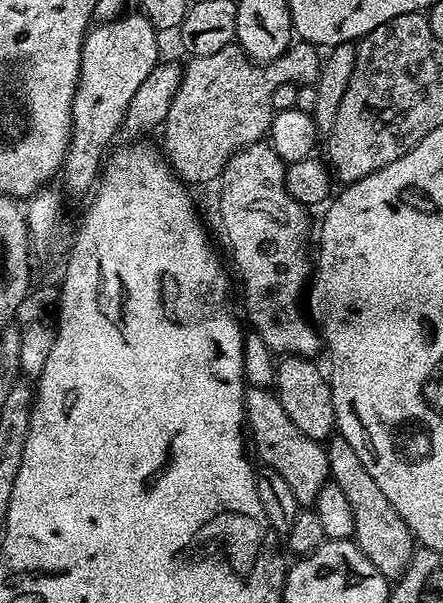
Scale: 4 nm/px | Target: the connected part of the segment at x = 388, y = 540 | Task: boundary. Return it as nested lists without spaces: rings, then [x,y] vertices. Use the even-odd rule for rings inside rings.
[[[340,436],[331,437],[325,443],[325,448],[330,481],[342,489],[348,500],[348,508],[352,512],[354,545],[360,548],[360,552],[364,552],[364,556],[368,556],[368,560],[372,560],[372,564],[376,564],[376,572],[380,572],[387,580],[401,578],[416,549],[414,533],[408,528],[408,524],[404,524],[400,512],[392,508],[388,496],[384,496],[382,489],[376,485],[376,480],[372,480],[368,468],[360,464],[360,456],[356,456],[348,440]]]

